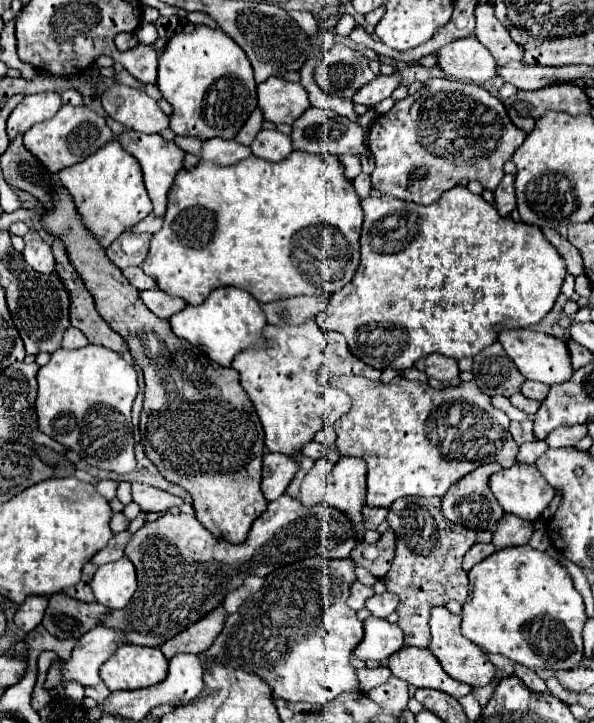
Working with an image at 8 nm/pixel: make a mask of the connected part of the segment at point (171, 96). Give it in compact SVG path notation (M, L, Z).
M196 25L194 33L188 33L188 35L176 33L166 43L166 49L158 61L158 89L162 97L172 105L170 129L176 135L198 137L200 141L208 141L212 137L234 139L234 135L242 129L250 113L258 107L252 65L246 53L224 31L210 29L204 25Z

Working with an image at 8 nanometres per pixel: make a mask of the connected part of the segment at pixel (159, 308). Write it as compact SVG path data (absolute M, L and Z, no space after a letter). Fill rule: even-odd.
M152 289L152 291L142 291L140 293L144 305L158 317L162 319L170 319L174 313L182 311L186 307L186 303L180 297L170 297L160 289Z

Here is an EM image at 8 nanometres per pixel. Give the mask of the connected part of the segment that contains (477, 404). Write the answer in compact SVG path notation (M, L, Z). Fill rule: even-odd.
M340 377L340 379L336 379L332 385L338 387L338 389L342 389L342 391L346 391L346 393L350 395L350 399L352 399L350 411L334 423L334 429L336 429L336 433L338 433L336 445L338 445L338 449L340 449L342 455L356 455L356 457L366 459L366 463L368 463L368 493L366 493L366 505L368 505L368 507L390 507L398 497L406 497L406 495L442 497L442 495L450 489L450 485L454 485L458 479L462 479L462 477L468 475L470 471L478 469L478 467L480 467L482 463L486 463L486 461L496 461L496 463L500 463L502 467L512 467L512 465L514 465L514 457L516 457L516 453L518 453L518 445L516 445L516 441L512 439L512 435L510 435L510 431L508 431L510 419L508 419L508 415L506 415L504 411L492 407L490 397L484 395L472 381L460 383L458 387L448 387L448 389L444 389L444 391L436 391L436 389L432 389L430 385L424 385L424 383L418 383L418 381L408 381L408 379L404 379L404 377L394 377L390 383L384 383L384 381L374 383L372 379L366 379L366 377Z

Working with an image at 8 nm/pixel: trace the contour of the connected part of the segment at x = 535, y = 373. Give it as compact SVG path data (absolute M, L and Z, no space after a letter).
M510 329L510 331L502 331L502 335L498 335L498 341L502 343L504 351L512 357L518 371L530 381L556 385L556 383L564 383L566 379L570 379L570 375L574 375L568 345L554 335L534 329Z

